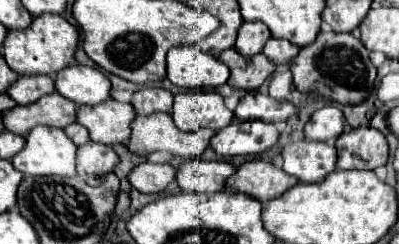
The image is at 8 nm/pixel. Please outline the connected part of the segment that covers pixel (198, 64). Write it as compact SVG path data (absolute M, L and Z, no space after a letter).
M198 45L170 47L166 57L166 77L184 89L218 87L228 81L228 67Z

